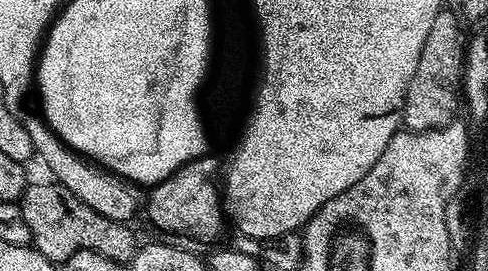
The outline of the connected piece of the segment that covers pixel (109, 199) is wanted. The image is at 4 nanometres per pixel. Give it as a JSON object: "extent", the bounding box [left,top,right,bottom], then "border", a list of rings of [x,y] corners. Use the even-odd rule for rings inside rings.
{"extent":[23,115,137,223],"border":[[[33,115],[24,116],[23,119],[27,133],[31,133],[33,150],[36,158],[42,159],[49,166],[49,171],[54,180],[62,183],[83,205],[91,205],[95,213],[103,213],[103,217],[111,217],[111,221],[120,223],[129,223],[132,215],[137,211],[137,199],[133,196],[134,188],[120,175],[114,175],[108,169],[102,169],[94,165],[88,158],[77,154],[73,148],[69,147],[59,136],[57,136],[52,127],[45,122],[44,118]],[[93,166],[93,167],[92,167]],[[133,190],[133,191],[132,191]]]}

